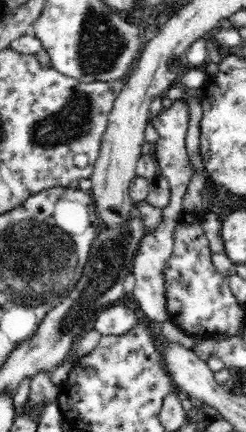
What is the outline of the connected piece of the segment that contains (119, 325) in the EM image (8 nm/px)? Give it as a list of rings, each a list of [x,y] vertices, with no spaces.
[[[113,304],[98,315],[90,327],[102,335],[119,336],[129,332],[138,322],[135,314],[127,306]]]

